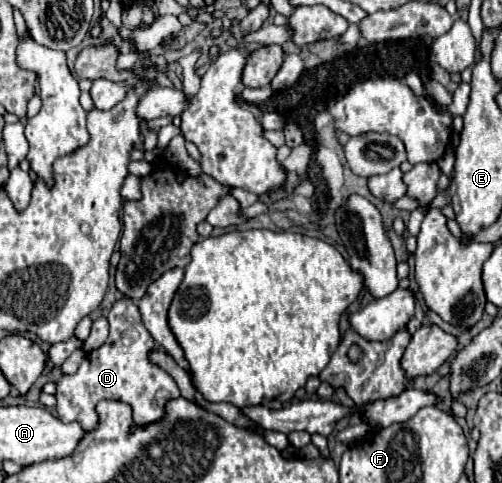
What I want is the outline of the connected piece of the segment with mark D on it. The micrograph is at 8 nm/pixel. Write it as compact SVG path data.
M121 299L113 305L107 319L111 325L107 341L83 359L77 373L63 375L57 381L55 397L57 397L59 419L63 423L77 421L85 431L97 427L95 405L101 399L115 399L129 403L133 407L133 419L135 419L133 423L147 425L163 417L163 405L169 399L179 397L175 381L163 369L149 363L147 359L147 353L155 347L155 341L147 333L137 305L131 299Z

